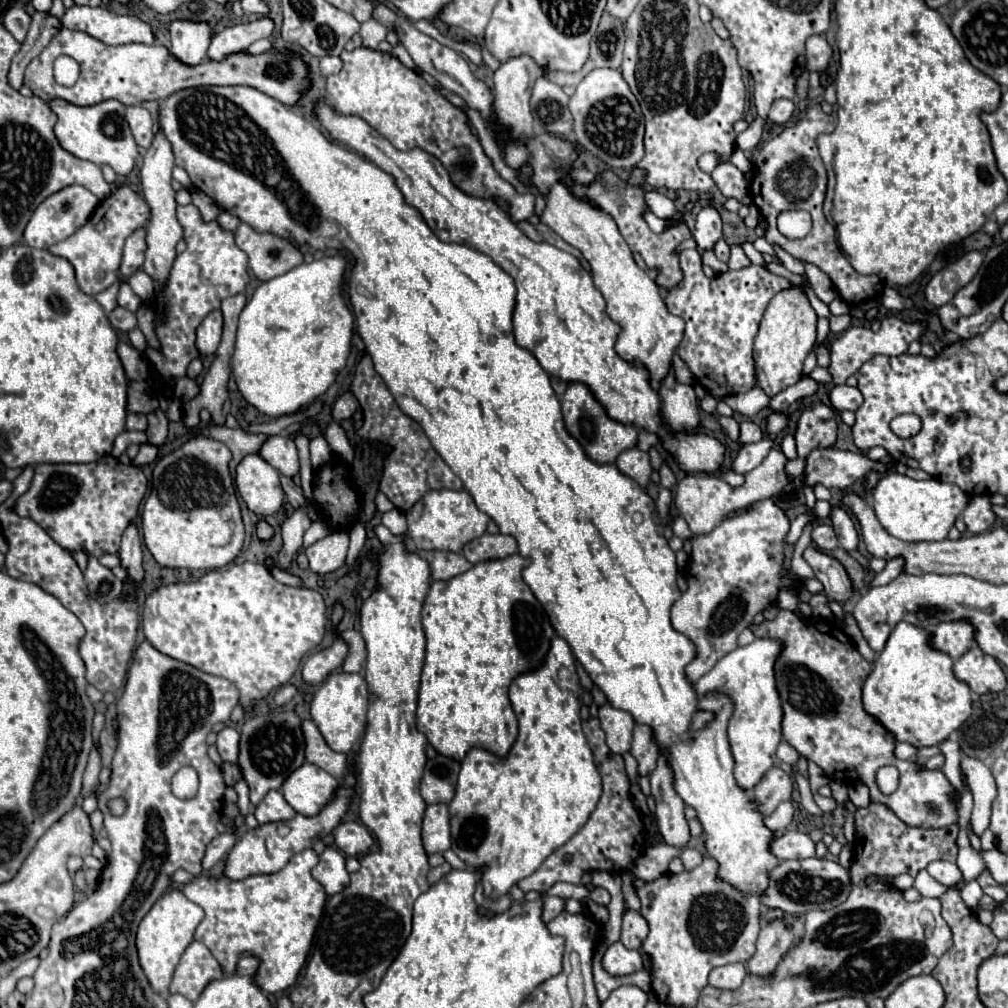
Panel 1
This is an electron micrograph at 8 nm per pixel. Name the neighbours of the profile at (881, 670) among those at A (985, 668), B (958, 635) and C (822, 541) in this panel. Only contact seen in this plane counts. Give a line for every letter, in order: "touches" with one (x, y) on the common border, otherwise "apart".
A: touches (960, 679)
B: touches (939, 648)
C: apart

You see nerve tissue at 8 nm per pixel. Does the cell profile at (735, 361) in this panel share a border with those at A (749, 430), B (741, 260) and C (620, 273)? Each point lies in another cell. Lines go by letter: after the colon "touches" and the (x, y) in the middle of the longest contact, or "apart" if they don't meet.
A: apart
B: touches (740, 268)
C: touches (678, 316)

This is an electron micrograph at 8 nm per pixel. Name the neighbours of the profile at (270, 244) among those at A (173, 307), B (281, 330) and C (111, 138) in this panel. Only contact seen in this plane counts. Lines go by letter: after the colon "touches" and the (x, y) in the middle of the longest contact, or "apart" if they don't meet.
A: touches (244, 252)
B: touches (282, 273)
C: apart

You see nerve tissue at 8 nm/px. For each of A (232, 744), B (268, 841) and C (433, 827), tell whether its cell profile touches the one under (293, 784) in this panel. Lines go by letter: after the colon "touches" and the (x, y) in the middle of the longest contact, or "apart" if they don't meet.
A: apart
B: touches (323, 806)
C: apart

